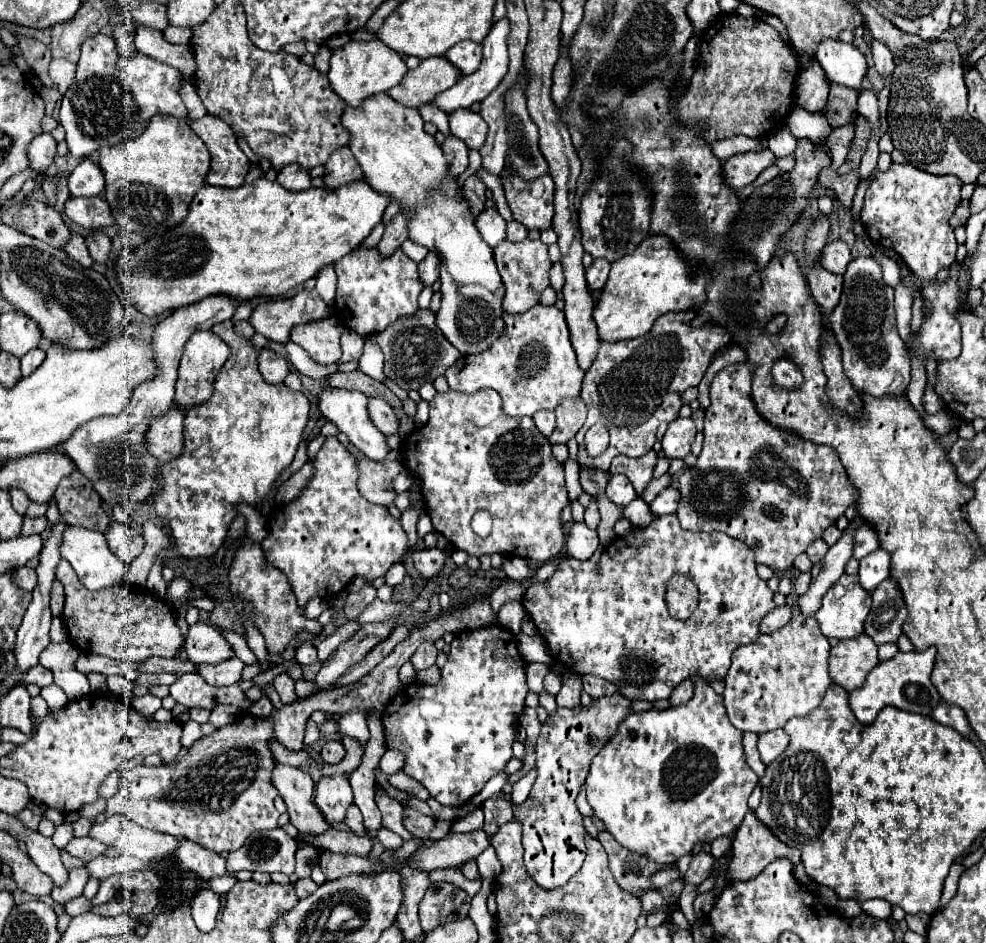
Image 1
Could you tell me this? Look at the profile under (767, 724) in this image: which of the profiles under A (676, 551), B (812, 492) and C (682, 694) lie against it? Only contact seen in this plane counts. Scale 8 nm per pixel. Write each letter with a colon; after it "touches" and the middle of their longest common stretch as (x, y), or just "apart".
A: touches (734, 651)
B: apart
C: apart

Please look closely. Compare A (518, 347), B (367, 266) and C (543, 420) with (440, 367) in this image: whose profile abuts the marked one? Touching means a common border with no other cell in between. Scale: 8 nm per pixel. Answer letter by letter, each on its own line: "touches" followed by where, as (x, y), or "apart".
A: touches (452, 365)
B: touches (393, 322)
C: apart

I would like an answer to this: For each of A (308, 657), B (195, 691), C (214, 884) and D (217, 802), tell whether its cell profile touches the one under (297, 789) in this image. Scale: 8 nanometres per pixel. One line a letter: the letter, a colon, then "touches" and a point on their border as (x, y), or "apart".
A: apart
B: apart
C: apart
D: touches (272, 781)

